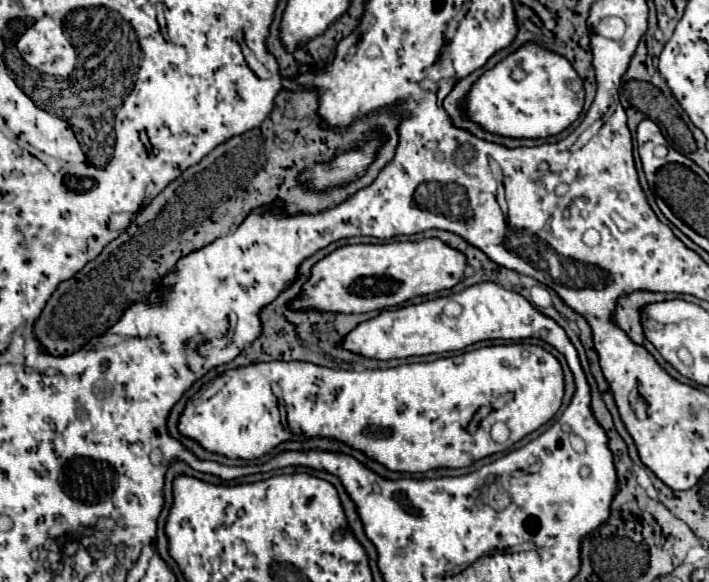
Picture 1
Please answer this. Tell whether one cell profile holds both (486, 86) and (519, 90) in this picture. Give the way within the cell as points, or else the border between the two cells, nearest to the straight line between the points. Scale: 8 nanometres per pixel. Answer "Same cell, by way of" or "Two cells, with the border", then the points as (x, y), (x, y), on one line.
Same cell, by way of (495, 96)

